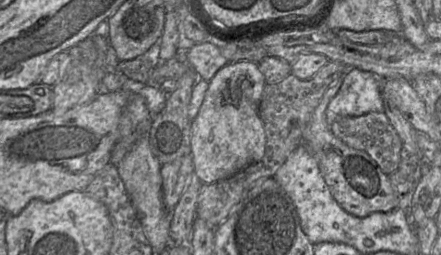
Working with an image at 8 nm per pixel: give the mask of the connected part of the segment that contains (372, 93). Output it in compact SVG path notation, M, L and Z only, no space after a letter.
M348 68L338 93L326 109L331 125L342 116L361 116L370 112L384 112L380 79L370 71Z

